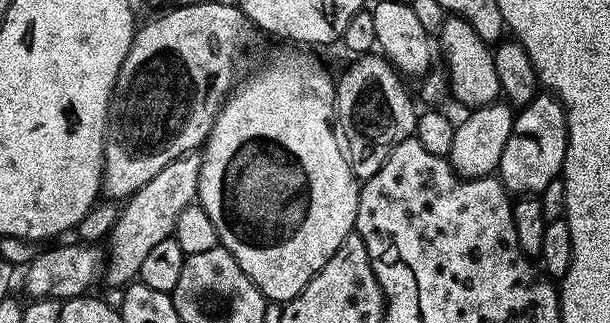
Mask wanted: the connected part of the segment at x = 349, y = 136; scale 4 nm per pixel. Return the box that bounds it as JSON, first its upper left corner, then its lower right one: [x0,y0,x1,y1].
[337,51,417,182]

